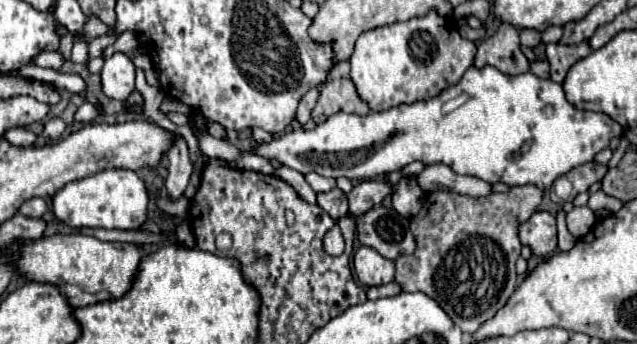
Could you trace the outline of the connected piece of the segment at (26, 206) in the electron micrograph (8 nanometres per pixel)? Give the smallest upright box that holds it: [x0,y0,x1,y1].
[19,196,47,218]

